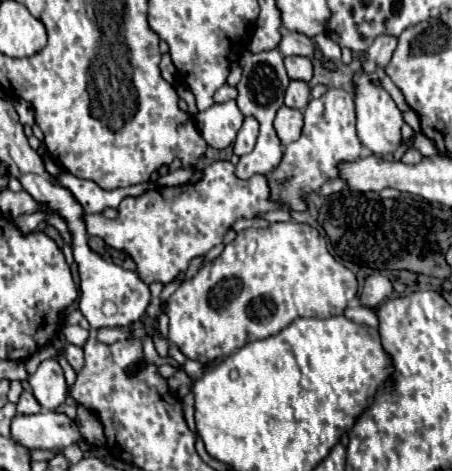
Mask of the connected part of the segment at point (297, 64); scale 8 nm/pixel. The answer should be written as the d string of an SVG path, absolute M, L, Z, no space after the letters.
M288 56L284 58L286 70L290 80L302 80L302 82L310 82L314 68L312 68L312 60L302 58L302 56Z

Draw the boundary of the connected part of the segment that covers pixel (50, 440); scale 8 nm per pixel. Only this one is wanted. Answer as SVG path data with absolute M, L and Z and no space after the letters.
M56 412L14 416L10 424L10 436L28 450L60 450L82 438L78 424Z

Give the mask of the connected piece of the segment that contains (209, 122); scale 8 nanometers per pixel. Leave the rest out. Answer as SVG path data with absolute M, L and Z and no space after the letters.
M228 100L224 104L214 104L212 108L198 112L194 116L194 122L208 146L224 150L234 144L236 134L242 128L244 114L240 112L234 100Z

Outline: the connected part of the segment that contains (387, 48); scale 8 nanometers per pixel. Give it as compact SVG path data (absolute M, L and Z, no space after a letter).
M382 34L374 40L374 44L368 48L368 58L376 62L376 66L384 68L388 64L388 60L392 58L392 52L396 48L398 38L390 36L390 34Z

